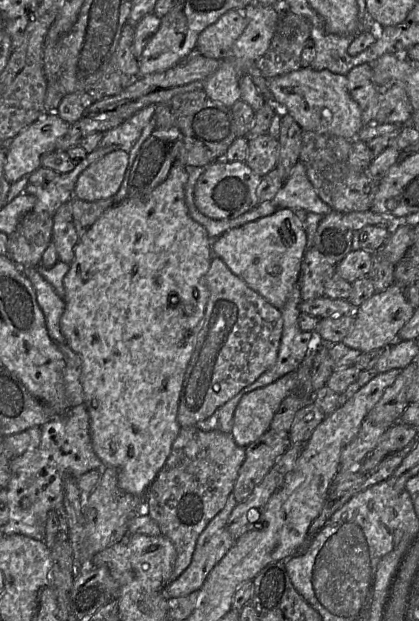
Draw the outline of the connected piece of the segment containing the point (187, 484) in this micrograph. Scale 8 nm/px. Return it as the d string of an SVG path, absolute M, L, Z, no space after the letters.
M195 426L181 427L164 466L145 493L144 511L158 524L161 535L169 538L176 549L170 582L191 563L199 535L224 508L244 460L245 448L235 443L231 433L206 432Z

